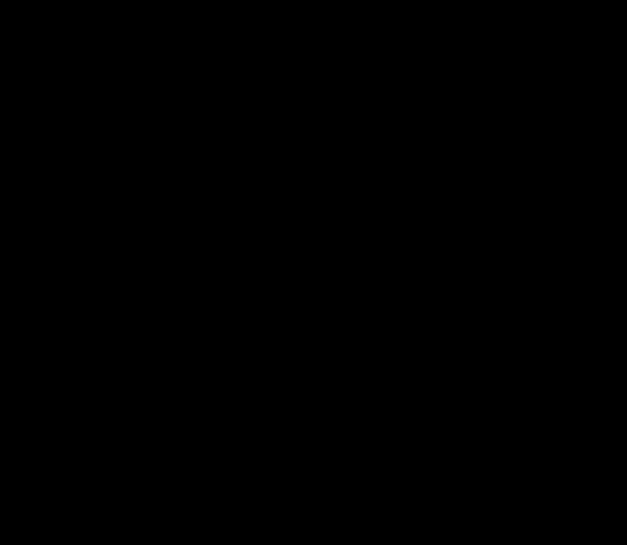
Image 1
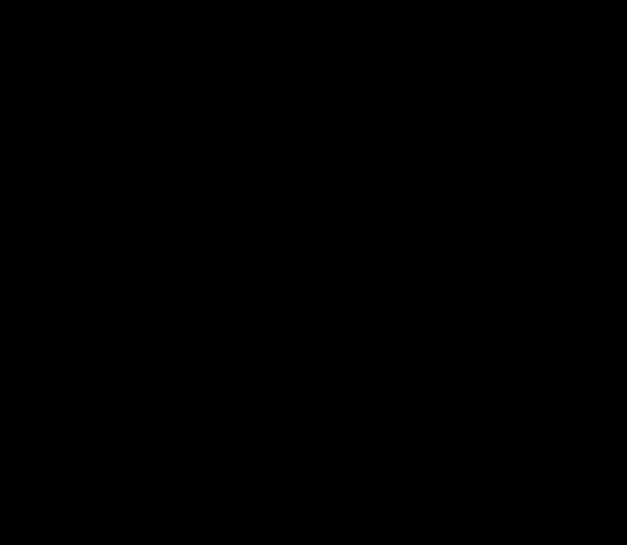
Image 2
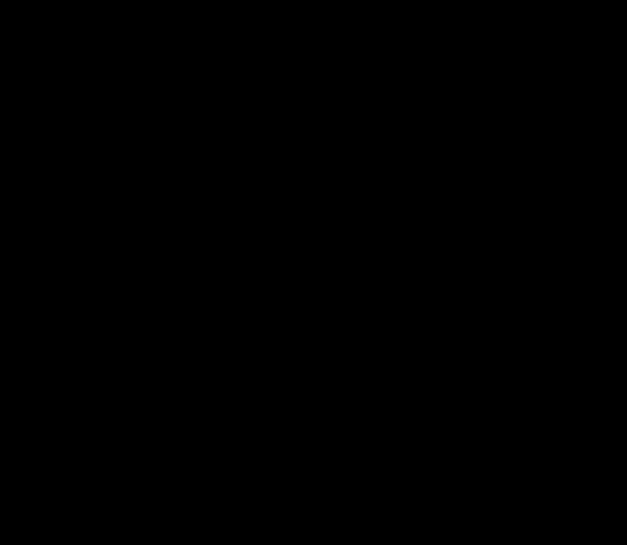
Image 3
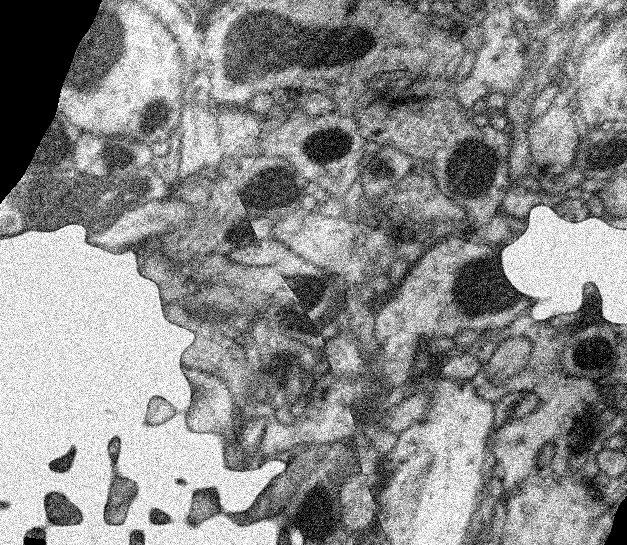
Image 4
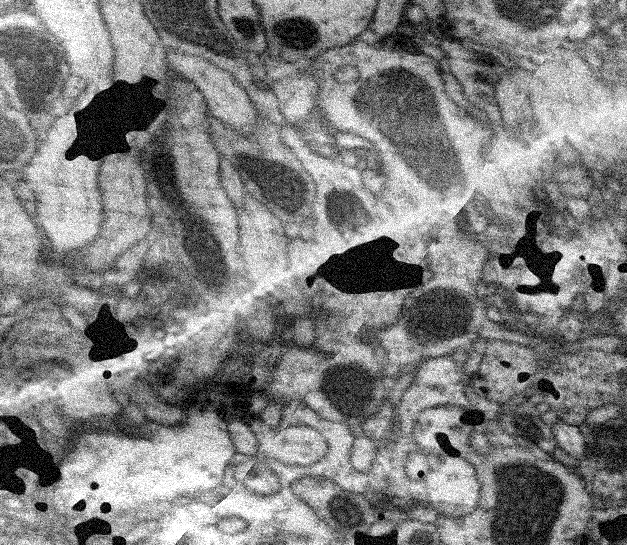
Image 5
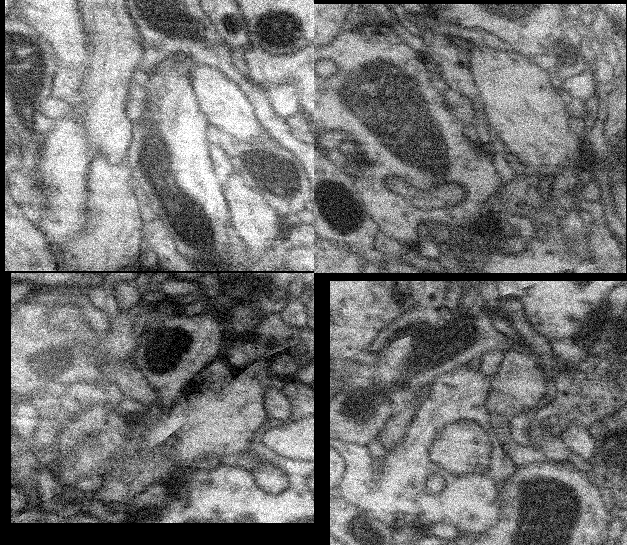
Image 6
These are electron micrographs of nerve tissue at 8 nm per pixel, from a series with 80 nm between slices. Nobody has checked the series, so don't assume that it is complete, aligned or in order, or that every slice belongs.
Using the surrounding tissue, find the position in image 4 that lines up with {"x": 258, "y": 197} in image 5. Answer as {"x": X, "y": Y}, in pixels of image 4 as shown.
{"x": 266, "y": 214}

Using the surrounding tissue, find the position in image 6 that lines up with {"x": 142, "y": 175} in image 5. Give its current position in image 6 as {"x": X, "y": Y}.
{"x": 136, "y": 174}

